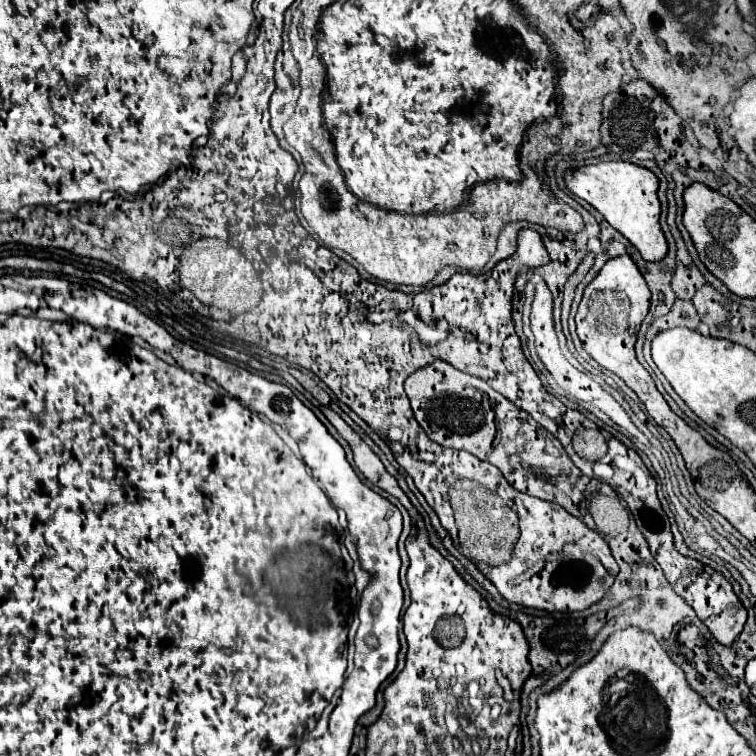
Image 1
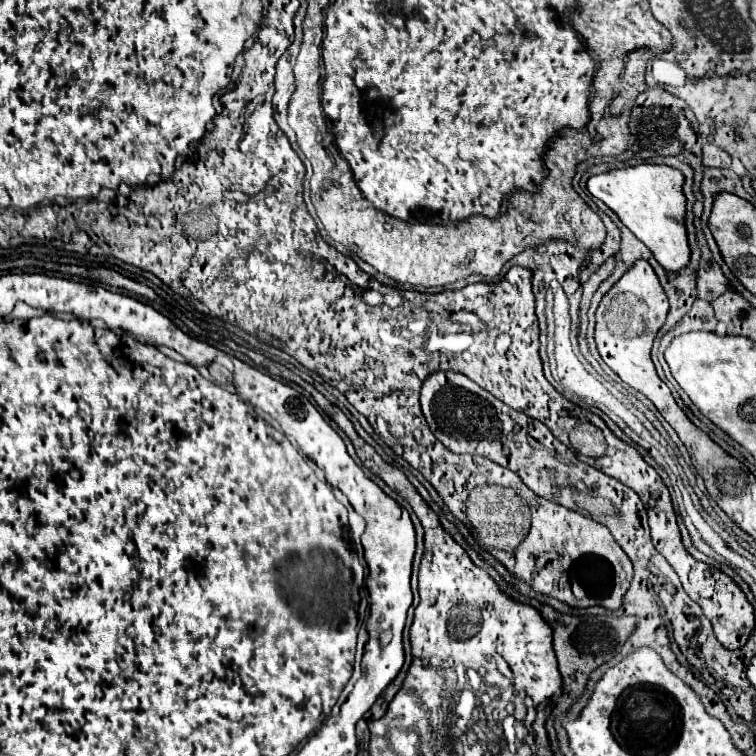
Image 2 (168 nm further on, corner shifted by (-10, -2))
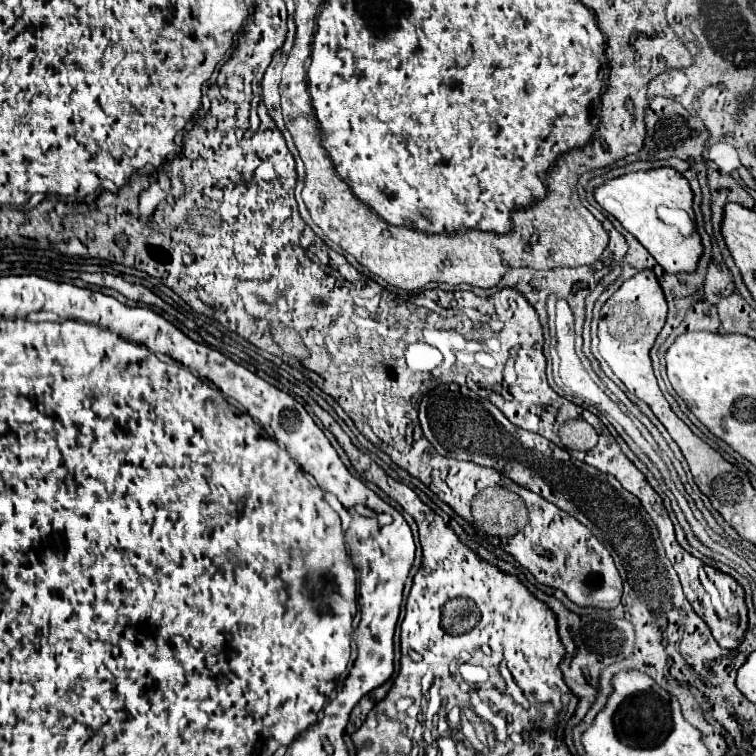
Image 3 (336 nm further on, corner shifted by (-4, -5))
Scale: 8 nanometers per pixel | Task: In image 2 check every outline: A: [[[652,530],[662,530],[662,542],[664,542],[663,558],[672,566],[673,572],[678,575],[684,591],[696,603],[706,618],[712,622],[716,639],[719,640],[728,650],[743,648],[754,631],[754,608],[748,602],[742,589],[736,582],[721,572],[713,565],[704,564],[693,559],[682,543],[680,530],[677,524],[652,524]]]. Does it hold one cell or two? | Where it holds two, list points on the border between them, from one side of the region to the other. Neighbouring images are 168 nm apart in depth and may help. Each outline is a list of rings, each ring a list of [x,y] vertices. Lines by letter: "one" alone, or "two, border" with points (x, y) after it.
A: one

